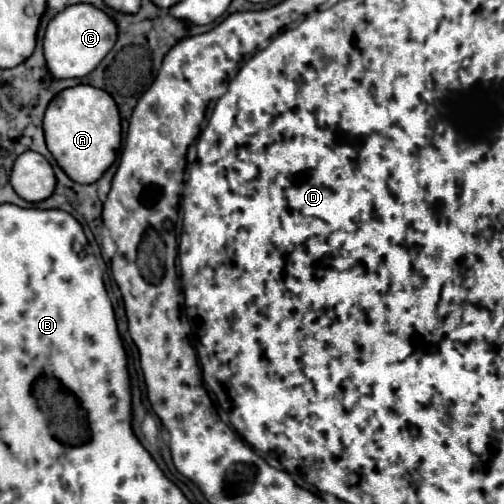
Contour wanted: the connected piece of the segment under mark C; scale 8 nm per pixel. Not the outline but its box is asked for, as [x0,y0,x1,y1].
[44,4,118,78]

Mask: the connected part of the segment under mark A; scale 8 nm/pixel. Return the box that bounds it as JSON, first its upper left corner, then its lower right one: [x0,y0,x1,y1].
[44,86,122,184]

